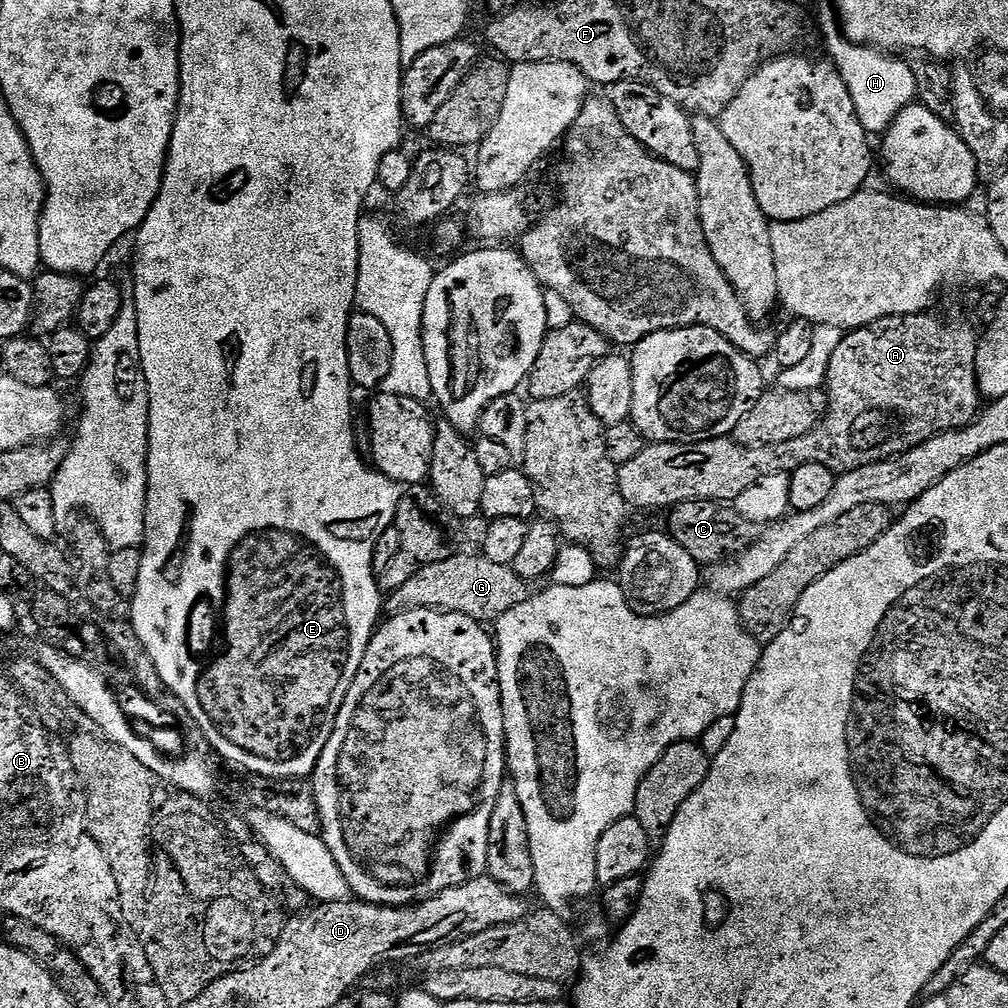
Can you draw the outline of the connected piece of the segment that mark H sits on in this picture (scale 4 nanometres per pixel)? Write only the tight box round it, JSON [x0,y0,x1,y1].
[820,7,916,134]

